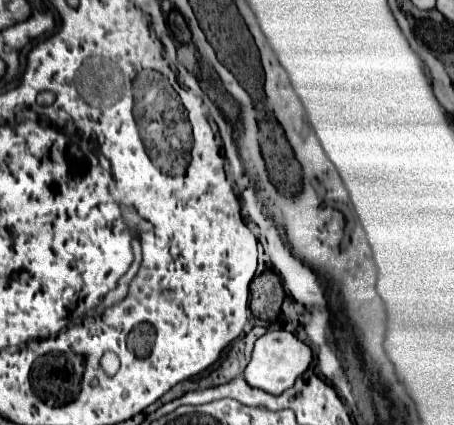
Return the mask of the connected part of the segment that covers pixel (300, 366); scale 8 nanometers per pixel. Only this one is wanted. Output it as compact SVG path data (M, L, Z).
M268 331L266 335L262 335L256 341L254 351L252 351L252 359L244 371L244 377L252 387L264 389L272 395L280 395L294 385L298 375L302 375L310 367L310 363L312 363L312 349L304 341L300 341L294 333Z

